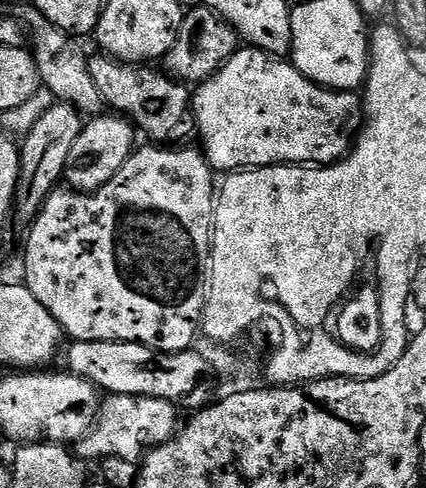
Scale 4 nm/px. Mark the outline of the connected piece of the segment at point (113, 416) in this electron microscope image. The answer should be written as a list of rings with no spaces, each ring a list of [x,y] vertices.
[[[126,394],[107,396],[101,402],[98,419],[93,427],[76,442],[77,456],[87,462],[97,462],[104,457],[119,457],[125,461],[137,462],[140,455],[170,440],[178,431],[178,408],[175,402],[155,397]]]

